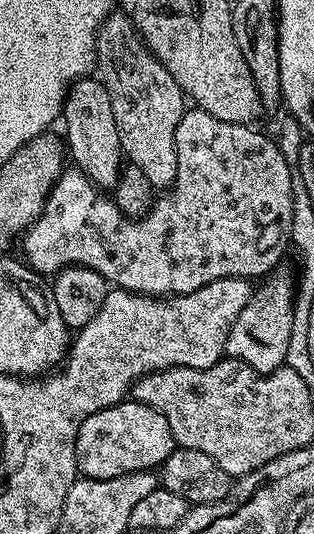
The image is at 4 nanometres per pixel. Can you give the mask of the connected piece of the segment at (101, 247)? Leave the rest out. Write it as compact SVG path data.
M198 109L184 110L181 121L177 125L177 177L171 184L169 190L154 200L147 214L142 217L132 217L123 215L121 209L116 205L114 198L107 199L102 190L90 183L85 177L85 173L78 169L64 170L54 187L47 195L47 204L44 205L41 214L36 217L35 222L23 232L21 244L23 243L23 255L26 266L40 276L48 275L54 277L67 267L88 267L93 269L99 276L106 279L112 288L120 291L134 291L137 295L153 295L156 297L167 297L173 295L184 295L193 293L205 285L209 285L218 279L228 279L237 277L248 281L258 280L266 277L280 266L279 261L291 240L291 222L293 221L293 192L290 184L289 165L285 163L278 142L267 135L262 135L259 131L254 131L254 126L246 123L230 123L229 121L217 121L209 113Z

